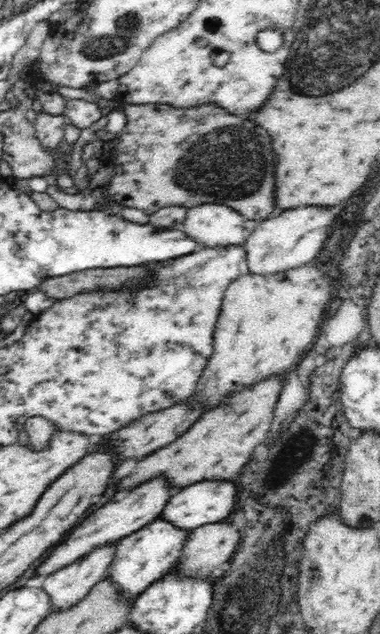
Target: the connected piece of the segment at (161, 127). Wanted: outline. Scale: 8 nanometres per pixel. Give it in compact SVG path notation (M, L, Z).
M212 103L187 109L165 104L122 105L121 111L125 114L126 122L118 133L116 151L110 146L107 155L107 160L110 158L113 163L115 175L111 177L104 195L113 204L139 209L149 216L165 207L183 206L189 209L210 202L228 206L247 220L262 221L275 215L275 157L271 137L263 127L253 125L246 116L233 115Z

